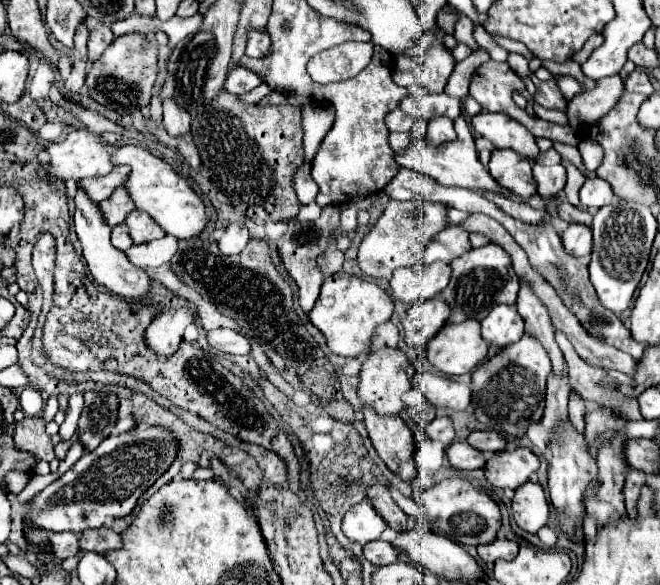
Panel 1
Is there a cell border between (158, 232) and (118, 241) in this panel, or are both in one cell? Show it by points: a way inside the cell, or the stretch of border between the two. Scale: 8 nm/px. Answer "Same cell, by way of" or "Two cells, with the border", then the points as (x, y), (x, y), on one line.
Two cells, with the border (125, 223), (129, 227), (129, 234), (131, 235), (131, 238), (133, 239), (134, 243)

